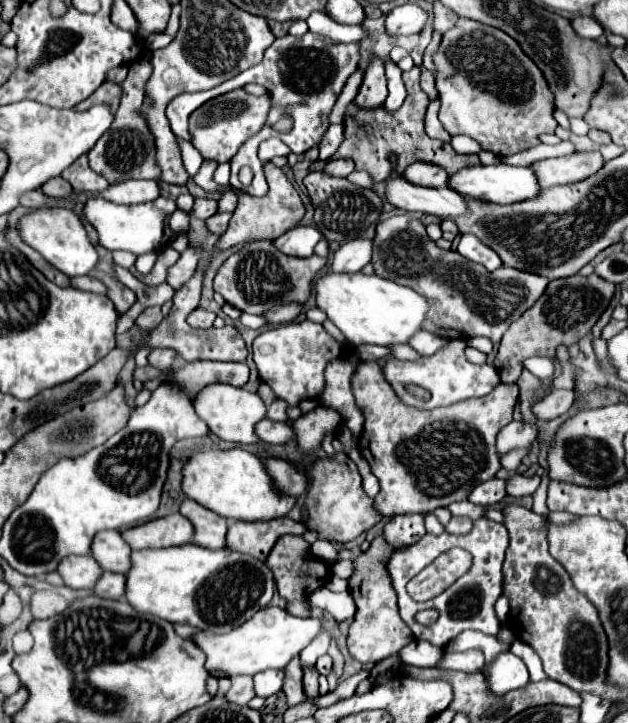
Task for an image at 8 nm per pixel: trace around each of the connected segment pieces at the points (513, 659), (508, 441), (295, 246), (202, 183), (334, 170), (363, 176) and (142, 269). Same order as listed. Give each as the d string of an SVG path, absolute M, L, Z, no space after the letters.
M502 652L488 666L488 680L490 680L492 692L496 696L504 696L510 690L516 690L528 684L528 670L522 658L514 656L512 652Z
M514 420L502 428L498 434L498 452L506 454L512 448L524 448L538 436L538 428L534 424L526 424L524 420Z
M296 226L292 230L288 230L284 236L276 238L274 244L280 252L288 254L288 256L312 256L316 242L320 240L320 232L314 226Z
M204 160L200 172L194 176L194 182L196 182L200 188L204 188L206 192L220 192L222 186L214 180L216 168L218 168L218 162L216 162L216 160Z
M338 158L338 160L330 160L322 172L328 172L330 176L346 178L352 170L354 170L354 162L350 158Z
M354 170L354 172L348 176L348 180L354 182L354 184L360 184L360 186L364 186L364 188L372 188L372 186L374 186L374 180L372 180L372 176L370 176L368 172L358 172L358 170Z
M148 254L148 256L140 256L134 266L136 266L136 270L138 270L142 276L146 276L146 274L150 274L154 262L156 262L156 254Z

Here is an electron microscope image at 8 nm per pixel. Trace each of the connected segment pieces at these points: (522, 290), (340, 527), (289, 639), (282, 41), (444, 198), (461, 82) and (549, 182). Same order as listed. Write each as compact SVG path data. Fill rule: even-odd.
M392 216L388 220L378 222L376 226L376 236L374 236L374 250L372 250L372 266L380 278L388 278L396 284L410 286L418 294L424 294L424 298L430 304L428 310L428 320L424 324L424 330L444 336L444 338L474 338L474 336L486 336L492 342L500 342L502 334L508 330L508 326L518 320L546 290L548 280L542 276L522 272L510 266L502 266L498 272L488 272L484 266L468 262L464 256L440 250L424 230L424 224L416 218L408 216Z
M342 452L334 458L318 460L312 466L312 486L306 498L304 514L304 524L308 524L310 530L316 530L320 538L334 542L350 542L380 520L372 508L372 500L362 490L362 478L356 464Z
M268 606L260 612L256 612L256 616L252 616L252 620L244 622L240 628L232 630L230 634L212 634L212 632L200 632L198 636L194 636L194 642L206 652L208 660L206 660L206 668L208 672L216 672L222 670L228 676L234 674L258 674L262 670L268 668L284 668L292 658L296 658L318 634L322 634L324 626L318 618L296 618L288 612L284 612L282 608L276 606Z
M306 32L304 36L296 38L296 36L282 36L276 38L274 44L266 50L264 60L244 72L240 72L236 78L226 80L224 84L212 88L212 90L204 90L204 92L192 92L192 94L180 94L176 96L176 100L172 100L172 104L168 104L168 120L172 126L172 132L178 138L186 138L186 128L188 128L188 118L190 114L200 108L204 102L226 94L230 90L242 88L248 82L258 82L264 84L268 88L268 92L272 94L272 112L268 116L268 124L264 126L262 132L258 132L256 136L252 136L252 140L248 140L240 152L232 158L232 180L230 186L234 186L236 190L242 190L250 196L266 196L268 192L268 184L264 174L262 174L262 162L258 160L258 144L262 140L268 140L270 136L276 136L280 140L284 140L284 144L294 152L294 154L304 154L306 150L310 150L312 146L318 146L330 126L330 112L346 84L346 80L350 78L350 74L358 68L360 62L360 42L334 42L328 36L322 34L314 34L314 32ZM284 116L290 116L292 120L292 128L290 132L278 132L274 126L280 122ZM242 166L250 166L254 172L254 180L250 186L244 186L238 180L238 172Z
M404 178L388 182L386 198L400 210L432 214L438 218L458 218L468 210L464 196L452 188L420 188Z
M460 18L456 22L454 28L450 28L444 38L442 38L442 44L434 56L434 64L438 68L436 72L436 90L440 94L440 112L438 112L438 118L442 122L442 126L446 128L446 132L450 136L456 136L456 134L464 134L464 136L470 136L472 140L476 140L480 144L482 150L486 152L494 152L494 154L500 154L500 156L512 156L516 152L522 152L522 150L530 150L534 146L540 144L540 136L542 134L554 134L558 122L554 120L552 112L554 112L554 100L552 100L552 92L548 90L548 84L542 76L542 72L536 68L536 64L522 52L522 48L518 46L518 42L514 38L510 38L508 34L504 34L502 30L496 30L488 24L482 24L482 22L476 22L476 20L470 20L470 18Z
M574 152L570 156L548 158L532 164L544 188L586 180L594 176L602 166L604 166L604 158L600 156L600 152Z

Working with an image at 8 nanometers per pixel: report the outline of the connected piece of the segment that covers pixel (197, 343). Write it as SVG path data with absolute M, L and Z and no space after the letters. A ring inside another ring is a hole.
M196 270L196 274L192 276L190 284L184 284L184 288L176 290L174 294L174 306L170 310L170 314L158 324L158 328L154 328L148 336L144 336L138 344L138 348L148 346L150 350L154 348L176 348L176 352L180 352L180 356L186 362L194 362L194 360L224 360L224 362L246 362L246 344L240 336L240 332L234 326L224 326L224 328L210 328L210 330L192 330L192 326L188 326L186 316L198 307L202 290L202 270Z

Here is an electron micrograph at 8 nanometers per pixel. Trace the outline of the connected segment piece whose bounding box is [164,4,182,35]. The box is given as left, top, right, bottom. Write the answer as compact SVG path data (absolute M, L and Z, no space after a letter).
M175 4L172 6L171 15L168 21L168 26L164 33L175 35L180 27L180 13L181 13L180 4Z

